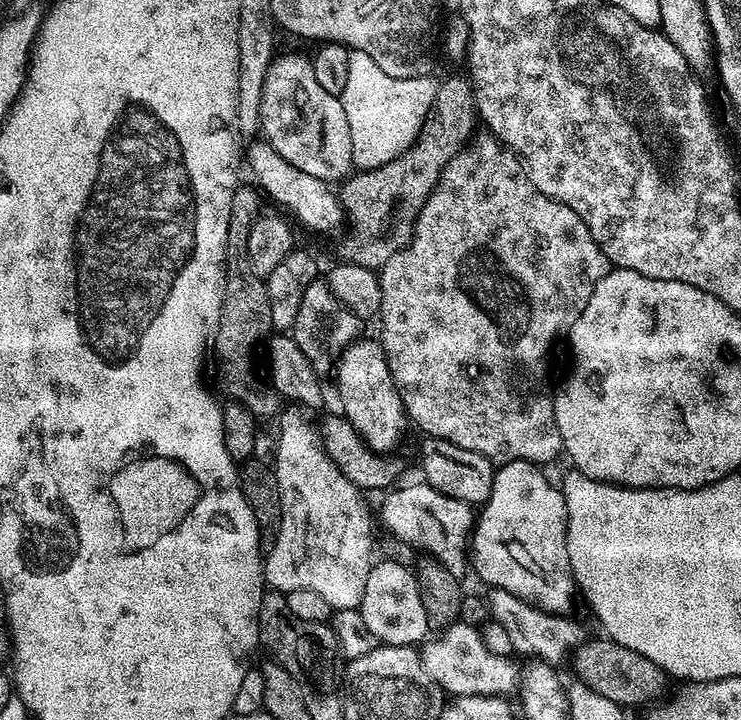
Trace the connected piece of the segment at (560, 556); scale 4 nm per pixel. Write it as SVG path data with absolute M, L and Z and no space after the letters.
M515 460L499 465L492 478L492 497L482 505L474 520L470 541L470 564L492 588L501 588L543 612L568 614L572 599L578 596L576 577L566 554L566 502L563 491L543 476L541 469L528 460Z

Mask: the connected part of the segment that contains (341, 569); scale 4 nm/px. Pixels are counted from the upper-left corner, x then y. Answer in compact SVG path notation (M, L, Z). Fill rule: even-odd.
M287 411L279 417L279 420L281 419L280 445L276 448L276 461L274 461L278 486L280 487L280 526L275 529L276 541L274 542L274 550L270 550L262 560L267 587L285 594L294 590L312 590L317 593L319 597L323 597L333 610L359 608L362 602L362 590L366 590L366 578L370 578L370 570L374 563L374 557L372 557L372 516L368 513L368 508L364 505L363 498L360 497L363 496L361 489L354 487L352 483L340 473L338 466L334 466L334 462L325 454L322 438L317 432L317 429L315 432L298 413L286 412Z

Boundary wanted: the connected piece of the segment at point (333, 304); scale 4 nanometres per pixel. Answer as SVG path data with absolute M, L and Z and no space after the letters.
M318 278L306 286L306 294L302 294L302 306L298 306L298 318L294 318L290 335L292 341L306 354L314 370L321 374L331 373L337 367L340 355L352 344L361 339L362 321L352 313L338 298L334 298L327 279Z

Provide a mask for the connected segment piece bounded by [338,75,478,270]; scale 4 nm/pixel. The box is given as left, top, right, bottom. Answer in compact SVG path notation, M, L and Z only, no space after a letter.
M463 75L452 76L449 80L440 80L436 97L432 103L432 111L424 123L424 129L420 132L420 137L408 148L401 156L386 162L386 166L381 168L365 168L349 175L343 181L339 189L338 201L343 209L343 215L346 217L346 226L348 222L348 237L340 244L341 261L358 266L366 266L373 270L379 270L384 267L394 254L398 254L402 249L412 241L412 231L416 225L418 214L430 198L430 194L440 183L440 172L448 165L450 158L458 154L465 144L473 139L474 133L478 128L478 113L476 111L476 98L472 90L472 85Z

